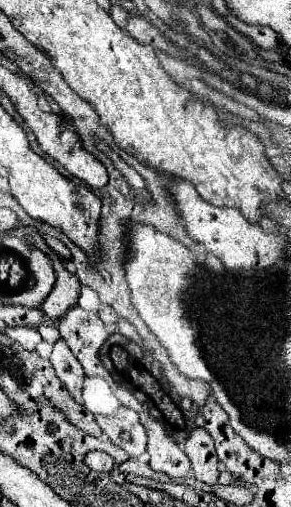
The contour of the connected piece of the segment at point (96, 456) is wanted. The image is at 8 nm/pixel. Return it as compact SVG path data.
M89 452L85 464L97 472L111 472L115 468L115 460L105 452Z

